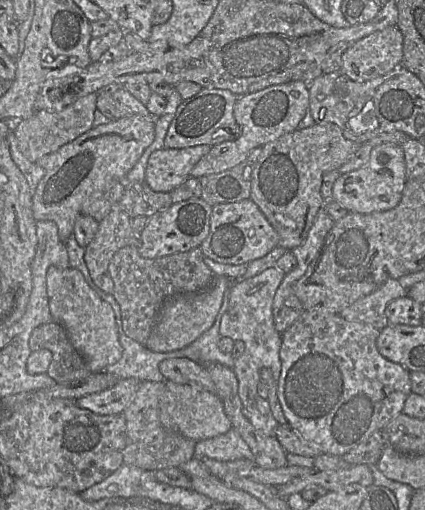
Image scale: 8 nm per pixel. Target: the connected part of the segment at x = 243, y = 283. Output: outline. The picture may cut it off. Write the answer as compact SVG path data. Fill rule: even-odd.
M268 268L260 274L243 280L233 280L229 289L228 311L220 322L220 335L234 341L243 341L245 351L235 359L234 371L238 379L238 393L243 404L243 413L253 427L265 435L275 436L278 422L272 415L268 399L258 394L260 371L268 368L273 379L278 383L281 373L280 348L282 334L274 326L272 306L277 289L284 279L285 273L277 268Z

